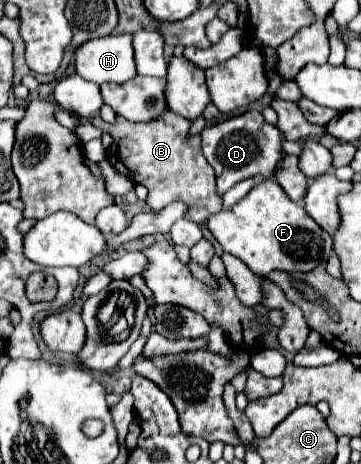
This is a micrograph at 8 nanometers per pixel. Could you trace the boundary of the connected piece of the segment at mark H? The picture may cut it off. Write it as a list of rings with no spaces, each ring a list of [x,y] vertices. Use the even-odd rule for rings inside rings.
[[[111,34],[93,38],[75,48],[77,74],[95,84],[125,82],[135,76],[131,34]]]

